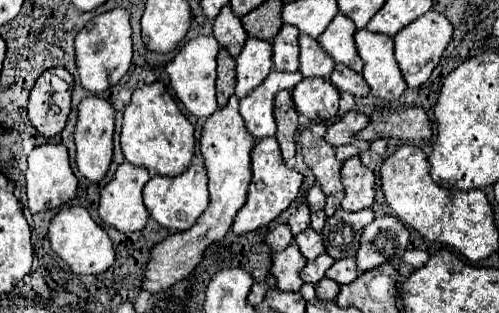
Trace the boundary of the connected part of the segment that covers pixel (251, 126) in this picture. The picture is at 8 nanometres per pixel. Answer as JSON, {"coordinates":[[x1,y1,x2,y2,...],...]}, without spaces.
{"coordinates":[[272,70,268,78,250,92,250,96,240,100,240,116,244,118,246,128,254,140,270,138,276,134,274,96,280,90,292,90,300,80,302,80,300,72,286,74]]}

